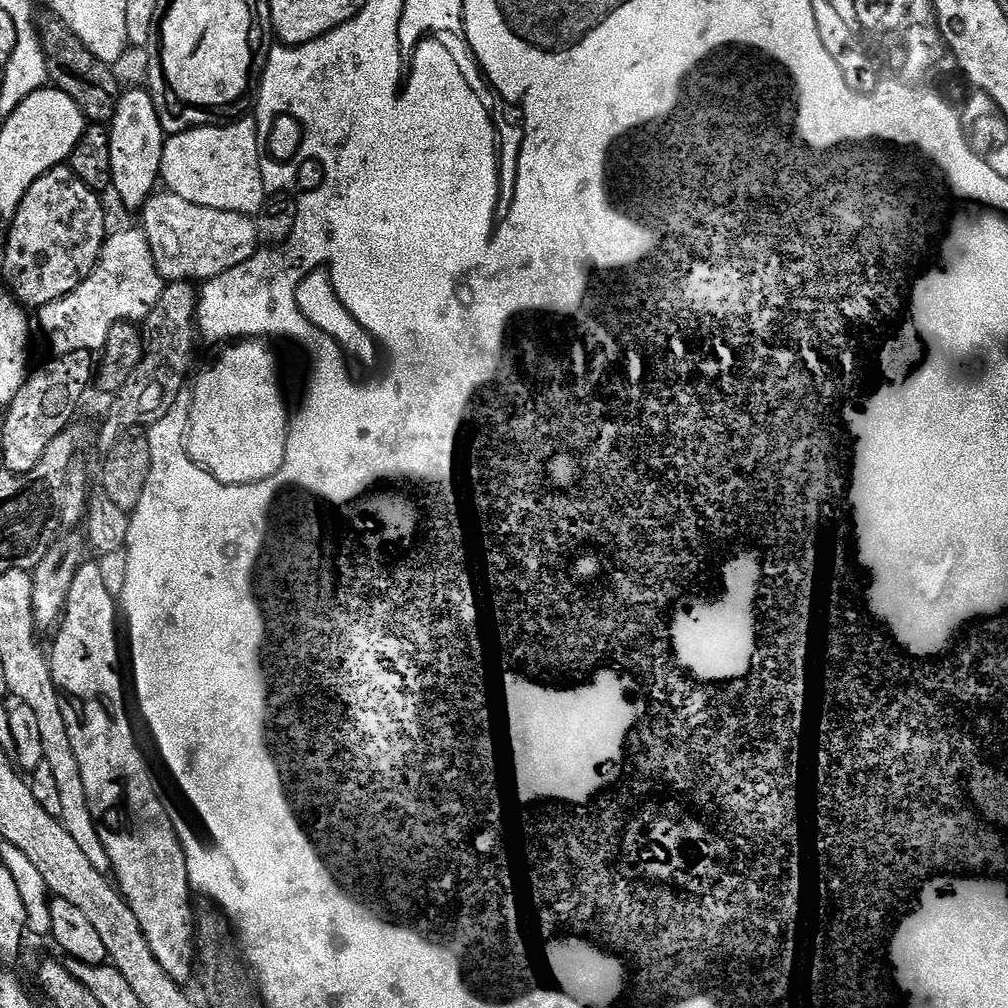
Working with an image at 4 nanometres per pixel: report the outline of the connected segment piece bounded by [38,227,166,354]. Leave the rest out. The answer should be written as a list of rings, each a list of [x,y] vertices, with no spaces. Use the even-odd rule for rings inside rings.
[[[139,227],[128,228],[125,232],[115,232],[113,231],[105,239],[104,249],[100,251],[100,257],[92,273],[77,288],[70,290],[70,294],[66,294],[39,309],[38,328],[39,331],[41,328],[48,335],[48,344],[53,348],[53,353],[87,352],[99,354],[104,351],[106,338],[110,338],[110,329],[113,326],[118,326],[118,322],[126,322],[127,320],[147,321],[148,316],[154,310],[166,282],[154,266],[148,240]]]

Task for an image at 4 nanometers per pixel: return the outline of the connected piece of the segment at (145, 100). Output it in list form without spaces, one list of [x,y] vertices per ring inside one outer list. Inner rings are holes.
[[[129,87],[121,91],[116,112],[110,121],[111,191],[128,208],[143,209],[157,191],[166,133],[160,125],[158,110],[147,87]]]

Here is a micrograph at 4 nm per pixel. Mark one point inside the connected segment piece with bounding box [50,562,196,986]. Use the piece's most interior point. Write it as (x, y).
(148, 865)

